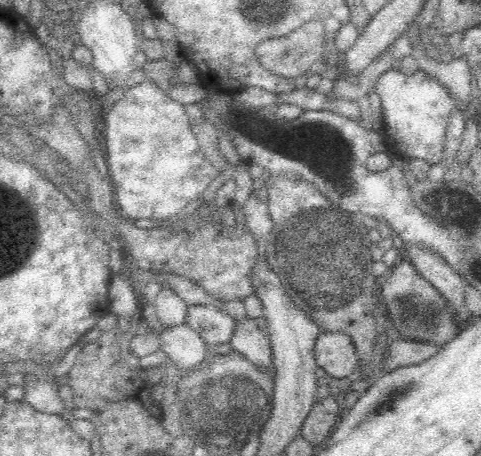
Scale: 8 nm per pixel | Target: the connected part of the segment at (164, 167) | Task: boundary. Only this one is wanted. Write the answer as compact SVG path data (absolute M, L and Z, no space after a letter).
M143 80L137 84L135 87L130 87L125 90L123 98L118 100L110 109L107 114L106 121L102 121L101 126L102 134L105 138L105 146L107 146L107 156L105 156L105 163L109 164L108 174L112 182L114 195L116 197L118 208L120 210L120 216L127 218L128 220L139 220L139 218L148 218L154 222L159 221L178 221L183 222L184 217L187 215L187 206L189 203L197 200L204 200L204 194L207 187L211 182L220 176L220 170L210 164L209 160L204 157L201 152L198 140L196 136L191 132L191 124L193 122L189 121L188 116L185 114L185 109L183 109L183 104L175 101L167 95L167 92L161 90L153 81Z

